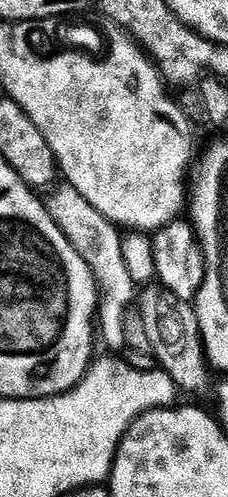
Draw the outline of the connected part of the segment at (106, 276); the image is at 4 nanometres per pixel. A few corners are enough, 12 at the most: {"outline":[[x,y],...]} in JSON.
{"outline":[[66,201],[58,222],[91,267],[100,339],[126,345],[138,286],[122,233],[94,206]]}

